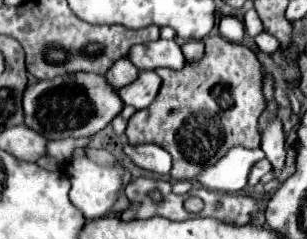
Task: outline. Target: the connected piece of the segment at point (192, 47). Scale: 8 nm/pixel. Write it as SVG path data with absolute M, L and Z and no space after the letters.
M188 40L182 46L182 52L184 52L186 62L196 62L196 60L200 60L204 56L204 42L202 40Z

